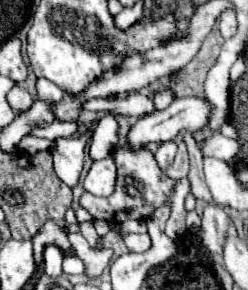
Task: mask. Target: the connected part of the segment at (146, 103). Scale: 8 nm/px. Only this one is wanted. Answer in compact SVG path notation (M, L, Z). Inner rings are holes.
M141 93L127 95L125 99L119 99L119 101L89 99L81 105L81 109L113 113L113 115L131 115L131 117L143 117L143 115L151 115L155 111L153 99L147 97L147 95L141 95Z

